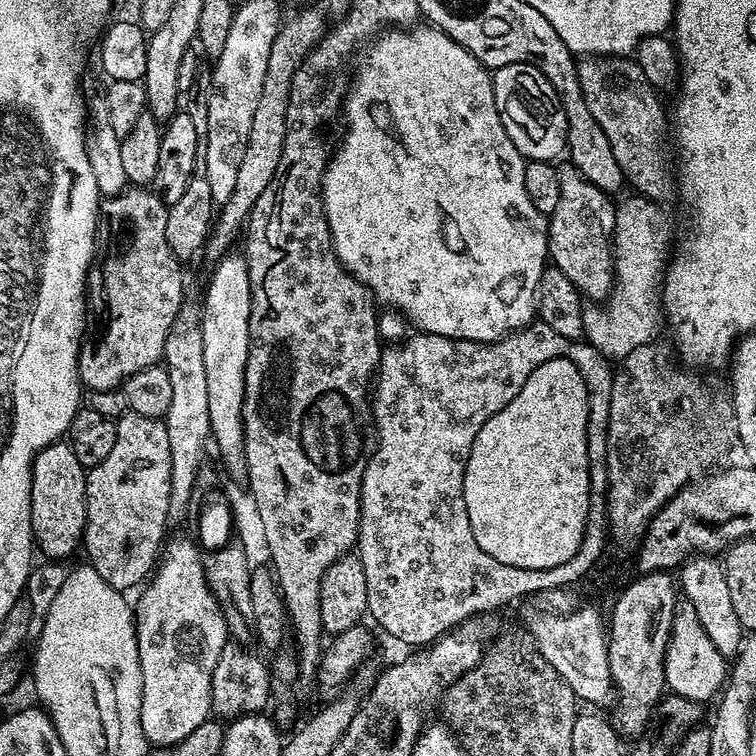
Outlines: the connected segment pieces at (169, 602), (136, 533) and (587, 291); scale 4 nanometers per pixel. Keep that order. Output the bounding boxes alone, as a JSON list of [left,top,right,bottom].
[[134,540,230,746],[82,411,171,590],[549,166,616,302]]

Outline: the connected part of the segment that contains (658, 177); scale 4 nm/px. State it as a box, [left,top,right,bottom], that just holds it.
[576,54,674,202]

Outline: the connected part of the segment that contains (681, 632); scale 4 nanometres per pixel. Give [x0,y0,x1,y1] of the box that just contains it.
[664,598,728,703]

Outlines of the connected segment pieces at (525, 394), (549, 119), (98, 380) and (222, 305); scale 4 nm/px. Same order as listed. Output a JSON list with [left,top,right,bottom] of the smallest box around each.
[[463,357,592,569],[492,64,566,160],[80,186,185,392],[200,254,252,473]]

